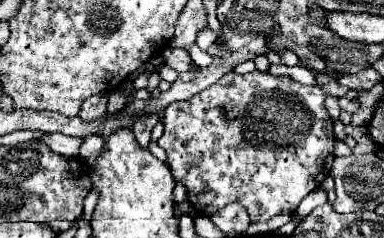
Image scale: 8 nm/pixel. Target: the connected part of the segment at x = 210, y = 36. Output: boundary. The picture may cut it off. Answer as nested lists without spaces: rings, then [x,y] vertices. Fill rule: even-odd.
[[[205,28],[203,32],[199,32],[197,36],[197,46],[203,51],[207,51],[207,48],[217,40],[217,32],[211,30],[211,28]]]

